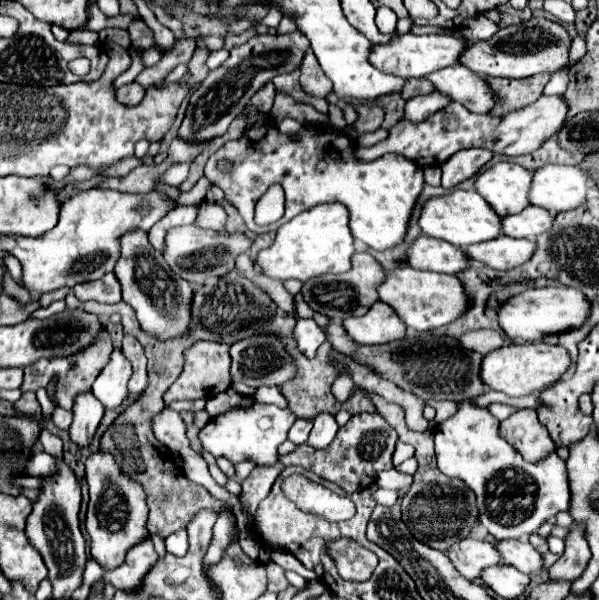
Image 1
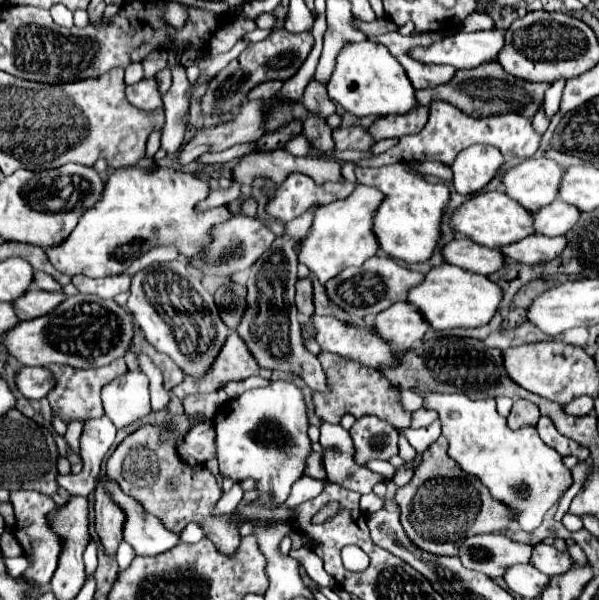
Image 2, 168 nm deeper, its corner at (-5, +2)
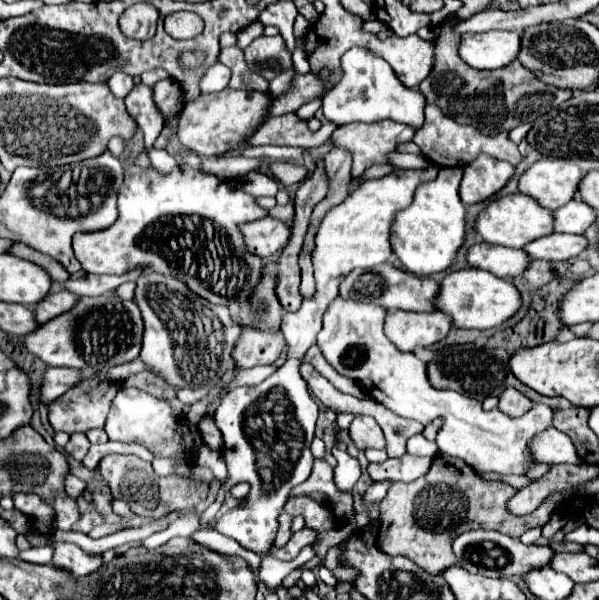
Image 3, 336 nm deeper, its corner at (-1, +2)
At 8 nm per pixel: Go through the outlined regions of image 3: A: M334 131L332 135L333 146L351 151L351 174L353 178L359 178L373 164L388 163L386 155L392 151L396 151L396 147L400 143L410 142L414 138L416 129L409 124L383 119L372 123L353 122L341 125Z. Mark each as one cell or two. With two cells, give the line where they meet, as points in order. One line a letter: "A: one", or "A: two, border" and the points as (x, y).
A: one

